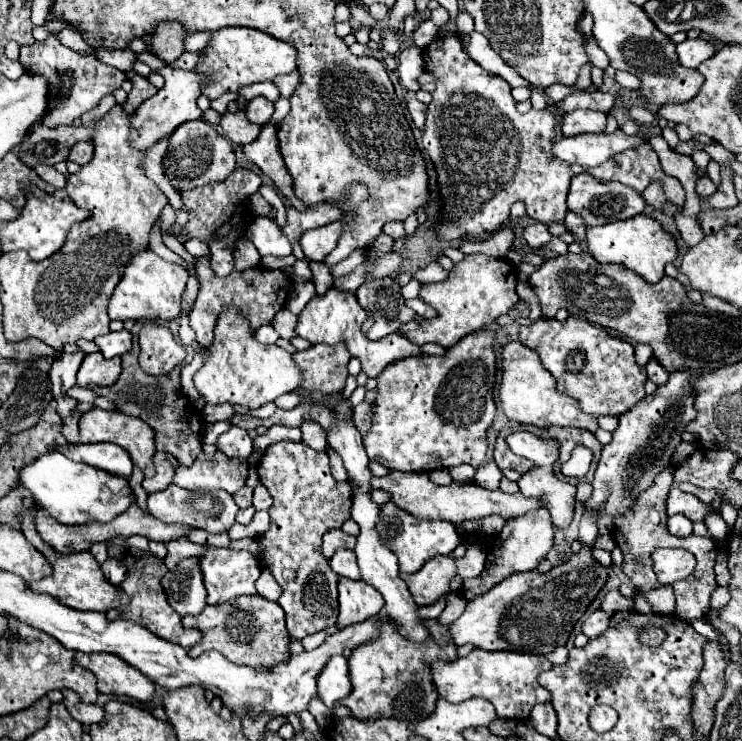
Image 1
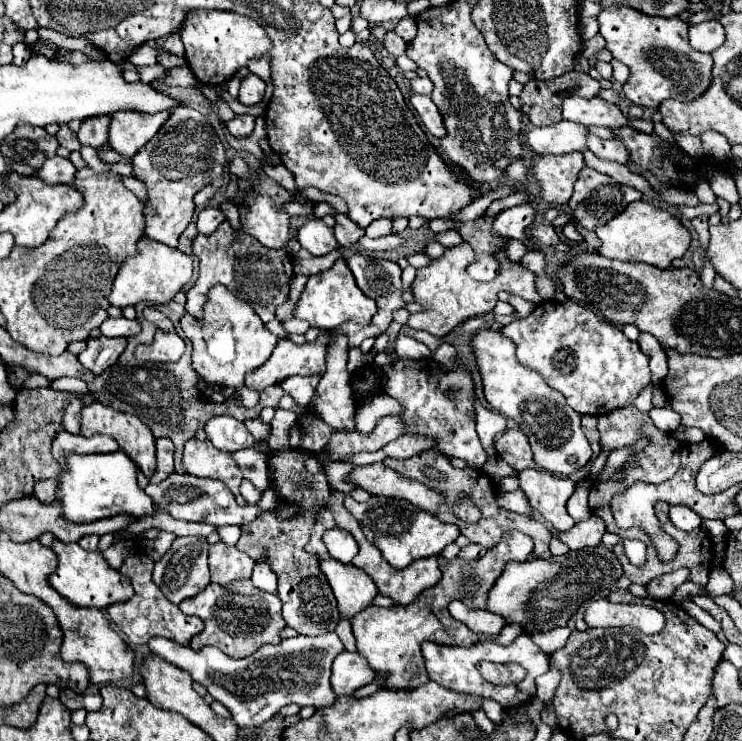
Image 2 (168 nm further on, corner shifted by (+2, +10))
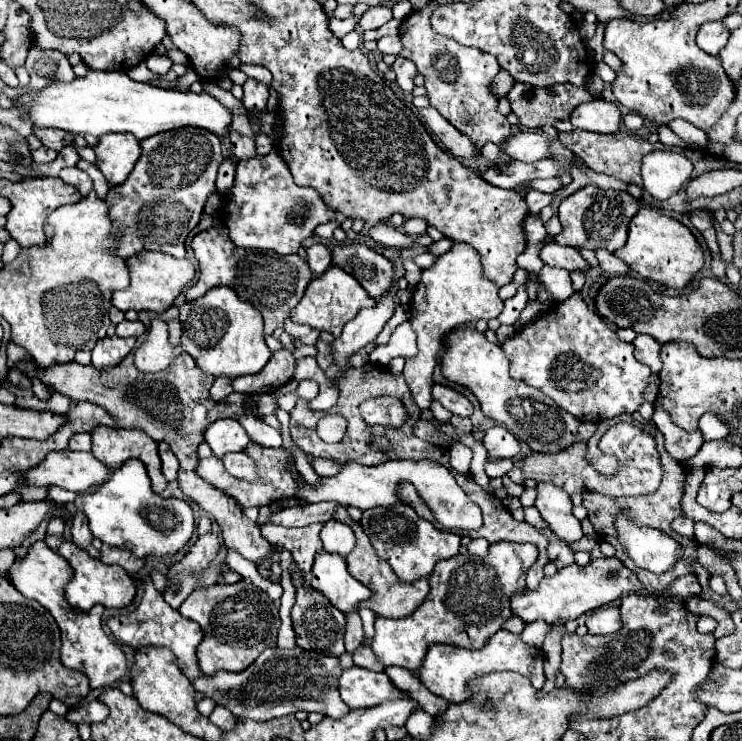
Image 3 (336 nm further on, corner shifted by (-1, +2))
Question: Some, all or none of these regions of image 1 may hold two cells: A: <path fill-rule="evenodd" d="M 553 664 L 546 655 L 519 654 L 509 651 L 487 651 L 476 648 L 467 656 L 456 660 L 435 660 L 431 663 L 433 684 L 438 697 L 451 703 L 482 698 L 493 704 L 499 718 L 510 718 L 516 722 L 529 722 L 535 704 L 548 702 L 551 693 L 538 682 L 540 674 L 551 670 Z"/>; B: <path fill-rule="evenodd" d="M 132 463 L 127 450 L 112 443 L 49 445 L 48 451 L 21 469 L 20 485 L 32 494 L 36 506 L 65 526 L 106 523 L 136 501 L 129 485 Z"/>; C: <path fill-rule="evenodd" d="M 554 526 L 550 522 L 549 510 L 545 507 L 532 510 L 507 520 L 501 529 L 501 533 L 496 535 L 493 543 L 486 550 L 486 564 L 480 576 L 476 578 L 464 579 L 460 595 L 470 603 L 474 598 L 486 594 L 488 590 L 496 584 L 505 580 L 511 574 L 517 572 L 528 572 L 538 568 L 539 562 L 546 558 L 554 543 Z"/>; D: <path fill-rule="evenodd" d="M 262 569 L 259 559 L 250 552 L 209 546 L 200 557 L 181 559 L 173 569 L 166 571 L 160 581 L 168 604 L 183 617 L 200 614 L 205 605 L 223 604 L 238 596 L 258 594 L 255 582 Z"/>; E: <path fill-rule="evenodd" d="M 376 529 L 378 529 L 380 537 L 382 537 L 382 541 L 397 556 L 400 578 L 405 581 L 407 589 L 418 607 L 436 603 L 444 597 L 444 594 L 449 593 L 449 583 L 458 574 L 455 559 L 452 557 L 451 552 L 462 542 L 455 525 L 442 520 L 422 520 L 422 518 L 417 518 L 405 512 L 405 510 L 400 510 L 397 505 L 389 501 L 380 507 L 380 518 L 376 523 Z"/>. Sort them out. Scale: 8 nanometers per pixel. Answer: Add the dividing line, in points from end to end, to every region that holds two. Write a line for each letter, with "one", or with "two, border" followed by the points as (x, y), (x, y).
A: one
B: two, border (48, 451), (60, 451), (75, 461), (123, 475), (127, 479)
C: one
D: two, border (200, 557), (199, 565), (207, 594), (205, 599), (207, 604)
E: two, border (450, 555), (438, 554), (427, 560), (416, 571), (400, 573)

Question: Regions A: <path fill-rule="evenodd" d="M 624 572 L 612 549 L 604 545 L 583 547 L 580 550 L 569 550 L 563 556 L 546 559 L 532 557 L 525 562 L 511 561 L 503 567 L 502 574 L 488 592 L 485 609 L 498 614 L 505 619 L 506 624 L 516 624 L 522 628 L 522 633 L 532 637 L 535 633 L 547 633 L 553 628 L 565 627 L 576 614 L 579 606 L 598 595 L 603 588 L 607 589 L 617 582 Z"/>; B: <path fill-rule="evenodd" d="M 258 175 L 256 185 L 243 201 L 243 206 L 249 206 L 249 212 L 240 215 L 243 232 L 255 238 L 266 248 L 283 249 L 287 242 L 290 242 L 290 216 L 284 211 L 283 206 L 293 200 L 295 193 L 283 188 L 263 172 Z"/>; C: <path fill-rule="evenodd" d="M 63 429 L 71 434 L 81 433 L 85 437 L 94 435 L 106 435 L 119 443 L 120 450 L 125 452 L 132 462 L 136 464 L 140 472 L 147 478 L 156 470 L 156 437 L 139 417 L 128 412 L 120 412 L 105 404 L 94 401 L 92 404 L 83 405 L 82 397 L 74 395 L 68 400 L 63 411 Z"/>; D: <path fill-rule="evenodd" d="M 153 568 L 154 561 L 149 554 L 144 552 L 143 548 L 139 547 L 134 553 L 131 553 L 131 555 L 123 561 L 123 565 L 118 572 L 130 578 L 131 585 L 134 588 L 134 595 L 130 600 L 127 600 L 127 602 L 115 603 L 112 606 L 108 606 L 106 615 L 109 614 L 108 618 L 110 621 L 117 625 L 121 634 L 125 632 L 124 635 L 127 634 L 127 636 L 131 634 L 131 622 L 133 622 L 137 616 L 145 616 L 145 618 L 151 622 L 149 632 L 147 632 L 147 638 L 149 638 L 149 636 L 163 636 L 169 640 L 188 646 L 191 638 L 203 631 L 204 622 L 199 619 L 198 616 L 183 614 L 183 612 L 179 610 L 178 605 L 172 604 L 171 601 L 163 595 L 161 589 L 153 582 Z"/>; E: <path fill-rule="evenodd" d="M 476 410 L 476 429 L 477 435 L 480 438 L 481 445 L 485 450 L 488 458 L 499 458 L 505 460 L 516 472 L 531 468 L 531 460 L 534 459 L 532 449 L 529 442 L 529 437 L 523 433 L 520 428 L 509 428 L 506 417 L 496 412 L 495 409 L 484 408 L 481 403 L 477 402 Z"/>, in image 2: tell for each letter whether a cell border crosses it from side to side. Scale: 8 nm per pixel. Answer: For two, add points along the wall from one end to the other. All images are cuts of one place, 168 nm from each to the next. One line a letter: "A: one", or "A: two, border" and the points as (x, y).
A: one
B: one
C: two, border (84, 405), (79, 412), (80, 432)
D: one
E: two, border (506, 428), (495, 438), (494, 447), (497, 455)

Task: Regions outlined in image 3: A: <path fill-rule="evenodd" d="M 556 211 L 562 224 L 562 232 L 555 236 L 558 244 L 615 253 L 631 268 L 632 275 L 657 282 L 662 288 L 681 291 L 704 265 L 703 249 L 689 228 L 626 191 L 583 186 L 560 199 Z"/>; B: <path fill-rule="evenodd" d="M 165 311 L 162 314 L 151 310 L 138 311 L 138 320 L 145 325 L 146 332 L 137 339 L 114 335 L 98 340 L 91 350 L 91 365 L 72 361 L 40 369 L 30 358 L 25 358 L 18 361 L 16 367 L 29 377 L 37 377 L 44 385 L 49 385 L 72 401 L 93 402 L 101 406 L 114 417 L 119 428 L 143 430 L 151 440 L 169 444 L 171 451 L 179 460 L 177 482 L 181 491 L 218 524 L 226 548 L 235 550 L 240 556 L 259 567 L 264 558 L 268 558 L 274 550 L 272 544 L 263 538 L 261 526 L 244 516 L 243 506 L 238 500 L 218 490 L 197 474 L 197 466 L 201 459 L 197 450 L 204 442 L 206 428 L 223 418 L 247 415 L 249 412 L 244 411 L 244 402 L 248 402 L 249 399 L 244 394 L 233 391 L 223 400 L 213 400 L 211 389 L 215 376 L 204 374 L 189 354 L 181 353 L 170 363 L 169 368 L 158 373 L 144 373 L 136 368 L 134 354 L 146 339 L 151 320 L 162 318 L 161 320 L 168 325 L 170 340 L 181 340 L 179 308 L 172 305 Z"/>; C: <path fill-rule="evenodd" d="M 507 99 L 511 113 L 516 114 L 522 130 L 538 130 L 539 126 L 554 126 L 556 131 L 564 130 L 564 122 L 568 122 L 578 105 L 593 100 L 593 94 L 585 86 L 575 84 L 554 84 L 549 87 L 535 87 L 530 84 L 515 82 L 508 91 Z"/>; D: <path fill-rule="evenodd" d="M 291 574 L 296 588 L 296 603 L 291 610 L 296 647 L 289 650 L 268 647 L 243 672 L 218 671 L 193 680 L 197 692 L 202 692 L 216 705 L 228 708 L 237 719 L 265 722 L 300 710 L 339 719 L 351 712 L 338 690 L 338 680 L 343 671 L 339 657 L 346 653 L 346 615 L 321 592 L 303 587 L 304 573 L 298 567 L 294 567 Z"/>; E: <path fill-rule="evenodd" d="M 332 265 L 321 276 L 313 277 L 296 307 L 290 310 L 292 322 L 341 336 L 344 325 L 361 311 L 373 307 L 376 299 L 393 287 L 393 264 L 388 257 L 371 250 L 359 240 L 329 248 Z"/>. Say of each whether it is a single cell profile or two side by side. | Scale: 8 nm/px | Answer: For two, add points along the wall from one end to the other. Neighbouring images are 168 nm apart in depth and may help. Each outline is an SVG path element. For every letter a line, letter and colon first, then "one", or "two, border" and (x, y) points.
A: two, border (642, 202), (629, 221), (625, 242), (615, 253)
B: two, border (135, 339), (134, 345), (129, 352), (113, 366), (99, 368), (90, 365)
C: one
D: two, border (296, 647), (317, 651), (338, 657)
E: two, border (332, 265), (335, 264), (347, 271), (375, 299)

